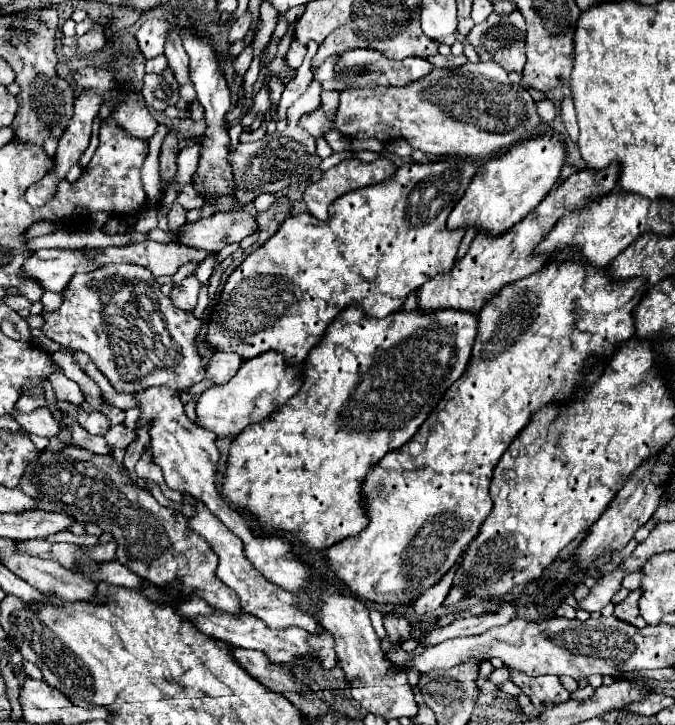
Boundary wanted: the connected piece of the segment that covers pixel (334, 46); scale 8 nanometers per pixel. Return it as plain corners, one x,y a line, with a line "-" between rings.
348,26
336,28
332,34
326,36
324,44
320,44
316,56
312,58
312,68
318,68
332,54
340,54
340,52
354,50
354,48
366,48
366,44

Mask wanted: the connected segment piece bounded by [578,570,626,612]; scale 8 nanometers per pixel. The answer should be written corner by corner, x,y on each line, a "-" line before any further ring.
612,570
608,574
604,574
592,588
590,594
584,600
578,600
578,610
586,610
586,612
600,612
610,598
620,590
620,582
626,574
622,574
622,570

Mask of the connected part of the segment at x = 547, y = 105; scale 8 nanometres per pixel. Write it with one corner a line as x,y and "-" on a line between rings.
548,99
536,102
536,107
544,123
551,123
557,115
557,108

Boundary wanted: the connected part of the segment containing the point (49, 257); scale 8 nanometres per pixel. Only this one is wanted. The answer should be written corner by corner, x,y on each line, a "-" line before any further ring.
36,250
22,268
22,274
30,274
32,278
38,278
42,286
50,292
64,292
78,272
92,272
100,268
98,262
94,262
94,254
98,250

